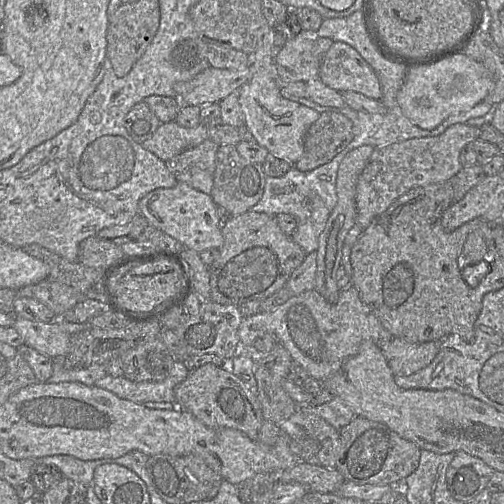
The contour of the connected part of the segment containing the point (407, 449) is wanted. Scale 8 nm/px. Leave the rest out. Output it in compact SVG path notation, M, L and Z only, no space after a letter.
M355 416L349 424L339 430L339 435L339 460L334 470L338 471L345 481L360 485L390 485L398 487L401 491L403 481L419 465L419 446L400 437L382 423Z

